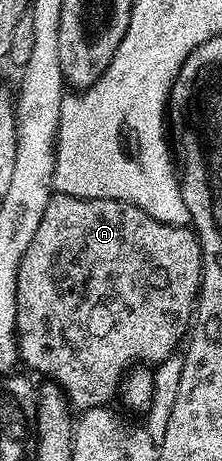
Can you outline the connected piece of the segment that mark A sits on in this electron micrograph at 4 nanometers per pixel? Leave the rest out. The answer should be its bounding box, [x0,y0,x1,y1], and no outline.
[16,193,202,412]

